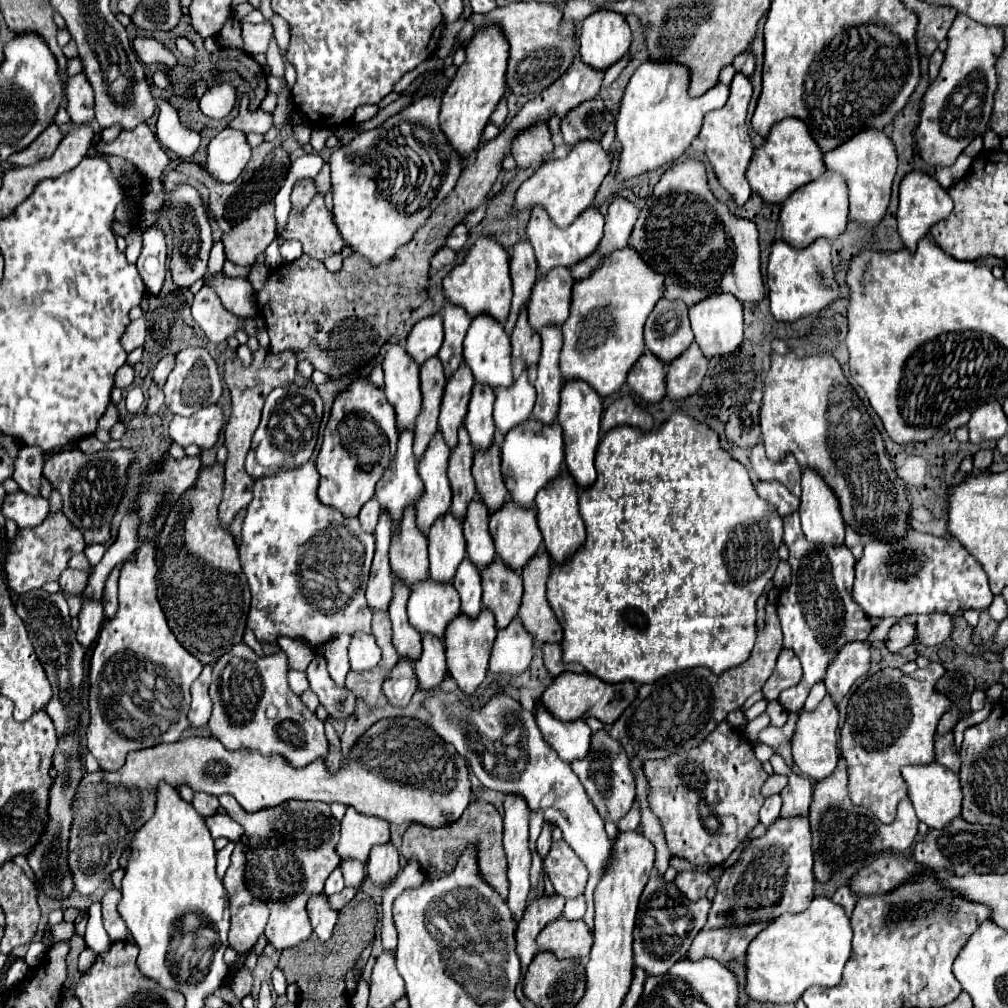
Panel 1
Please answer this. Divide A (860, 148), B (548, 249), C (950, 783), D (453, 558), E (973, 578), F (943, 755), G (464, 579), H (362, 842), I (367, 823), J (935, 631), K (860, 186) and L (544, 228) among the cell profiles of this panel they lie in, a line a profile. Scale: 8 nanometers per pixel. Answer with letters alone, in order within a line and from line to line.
A K
B L
C
D
E
F
G
H I
J

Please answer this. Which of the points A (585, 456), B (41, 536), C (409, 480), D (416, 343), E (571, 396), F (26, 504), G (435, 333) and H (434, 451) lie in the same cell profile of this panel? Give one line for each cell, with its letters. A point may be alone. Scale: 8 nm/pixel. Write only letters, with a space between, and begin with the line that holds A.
A E
B
C
D G
F
H

